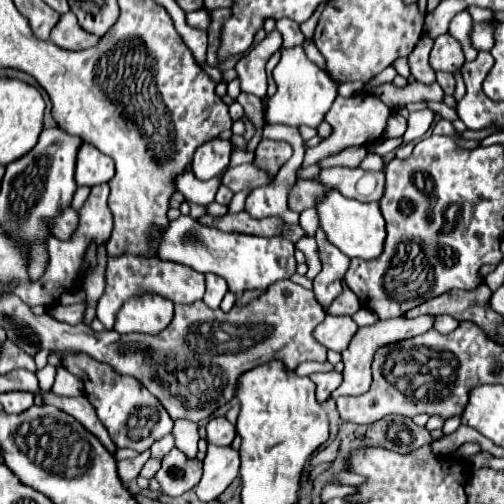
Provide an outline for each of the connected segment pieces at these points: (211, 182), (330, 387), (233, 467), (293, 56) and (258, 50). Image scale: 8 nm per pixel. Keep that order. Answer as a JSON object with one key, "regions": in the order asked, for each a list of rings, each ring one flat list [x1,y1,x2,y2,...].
{"regions":[[[184,169,172,179,172,185,176,191,180,191,186,201,198,203,198,205,207,206,215,200,216,191,220,187,220,177,212,177,208,181,200,181,194,177,190,169]],[[328,371,328,373,314,373,310,377,314,383,316,383,316,399,320,403,324,403,330,393,342,383,342,375,338,371]],[[208,445,204,459,204,475,196,485,200,501,212,501,224,493,224,489,238,477,240,453,234,447]],[[290,47,290,49,280,49,280,61,272,71,274,81,278,83,278,91,268,99,268,107,264,113,264,121,268,125,290,125,290,127,318,127,324,119,324,113,332,107,332,101,336,99,336,85,332,83,332,79,320,71,312,61,308,61,308,57,304,55,304,49,298,47]],[[274,29,268,33,258,45,248,49,236,63,236,71,240,77,240,87,246,93,254,93,259,98,266,95,266,71,264,65,282,47,282,35]]]}

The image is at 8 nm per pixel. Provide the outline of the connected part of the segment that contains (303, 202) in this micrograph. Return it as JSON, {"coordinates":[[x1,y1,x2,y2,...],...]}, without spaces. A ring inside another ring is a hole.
{"coordinates":[[296,179,294,187,290,189,288,203,292,211,304,211,308,207,314,207,324,195,328,193,328,187,320,181,308,181,308,179]]}

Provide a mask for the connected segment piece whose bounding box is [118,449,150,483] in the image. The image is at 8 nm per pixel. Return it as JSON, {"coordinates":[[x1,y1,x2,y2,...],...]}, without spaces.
{"coordinates":[[146,449,144,453,138,453,138,455,132,457,132,459,122,459,122,461,118,461,118,475,120,475,120,479,122,479,124,483,136,479,138,473,140,473,140,469,142,469,144,463,148,461,148,457,150,457,150,449]]}

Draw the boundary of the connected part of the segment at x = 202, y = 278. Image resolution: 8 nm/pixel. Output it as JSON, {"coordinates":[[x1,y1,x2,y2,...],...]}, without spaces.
{"coordinates":[[106,255,106,289,104,295,98,299,96,317,104,323,104,329,114,329,114,321,126,299,136,299,140,295,160,295,170,299,174,305,192,305,200,301,206,291,206,275,174,261,162,261,156,257,142,257,142,255]]}

